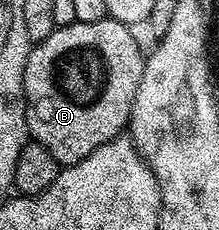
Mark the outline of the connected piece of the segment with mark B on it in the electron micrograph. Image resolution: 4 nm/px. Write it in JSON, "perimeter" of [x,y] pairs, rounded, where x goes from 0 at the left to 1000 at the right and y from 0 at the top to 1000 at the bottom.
{"perimeter":[[[489,83],[457,100],[338,91],[324,109],[247,122],[219,170],[142,209],[110,291],[119,548],[137,557],[137,596],[219,639],[269,722],[297,726],[420,674],[438,639],[493,622],[516,596],[562,591],[594,535],[653,278],[658,217],[630,200],[630,161],[589,109]]]}

